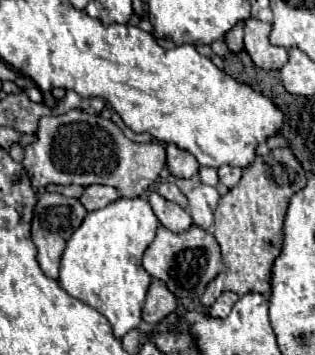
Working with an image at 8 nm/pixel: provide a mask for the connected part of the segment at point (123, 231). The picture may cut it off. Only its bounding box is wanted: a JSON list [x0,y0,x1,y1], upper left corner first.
[59,197,159,339]

